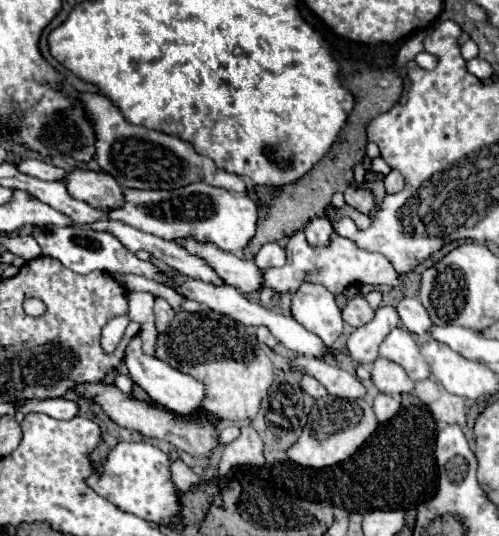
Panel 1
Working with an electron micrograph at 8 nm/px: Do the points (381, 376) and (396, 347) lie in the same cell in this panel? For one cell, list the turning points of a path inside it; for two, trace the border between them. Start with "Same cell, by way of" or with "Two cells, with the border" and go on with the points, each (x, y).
Two cells, with the border (379, 356), (399, 364), (416, 384)

